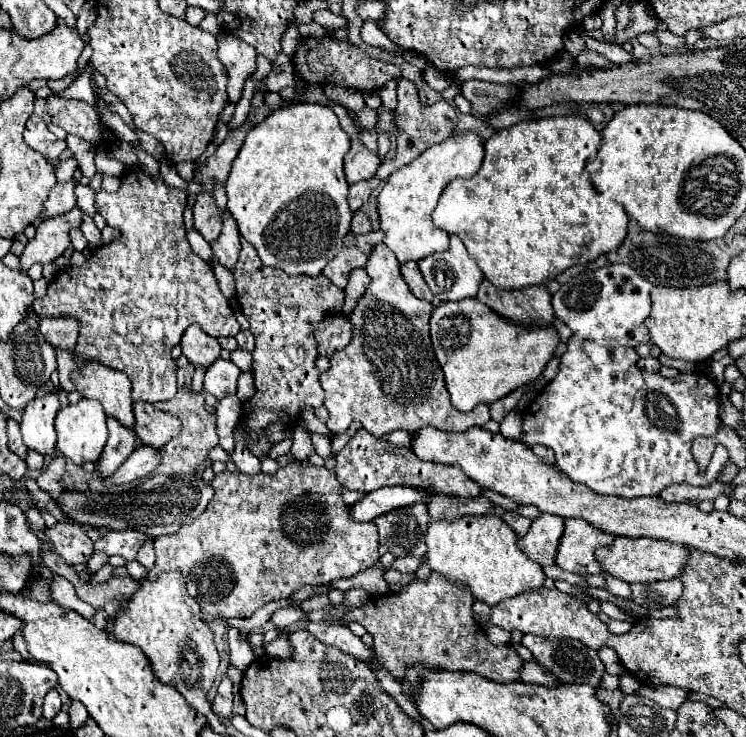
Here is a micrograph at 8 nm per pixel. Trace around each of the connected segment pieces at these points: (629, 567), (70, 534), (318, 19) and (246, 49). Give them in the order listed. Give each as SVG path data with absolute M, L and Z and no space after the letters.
M617 537L613 545L599 547L595 551L595 559L603 565L603 571L619 577L627 583L653 583L661 579L675 579L681 577L687 561L689 561L689 549L677 543L669 541L657 541L657 539L629 539L629 537Z
M57 523L53 527L43 529L49 537L57 555L61 555L69 565L87 563L93 553L93 541L87 537L87 529L75 523Z
M329 9L317 11L317 13L313 15L313 21L315 21L315 23L319 23L321 27L325 27L327 31L349 29L349 21L347 21L347 17L343 17L343 15L335 15L335 13L331 13Z
M219 37L219 59L229 71L229 85L227 85L227 95L229 103L237 105L241 99L241 91L245 85L245 79L255 73L257 69L257 53L251 45L237 37Z

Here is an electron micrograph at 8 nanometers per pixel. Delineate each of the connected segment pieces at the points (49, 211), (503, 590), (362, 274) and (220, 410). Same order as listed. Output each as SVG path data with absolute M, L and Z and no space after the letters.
M69 179L67 183L57 183L45 205L43 205L43 219L49 219L49 217L57 217L57 215L63 215L67 211L71 211L75 205L75 185L79 185L77 179Z
M463 515L459 519L431 519L425 533L431 571L445 575L457 585L471 589L473 597L487 605L497 605L531 587L543 587L545 575L519 547L519 535L499 515Z
M353 269L349 275L349 283L345 287L345 303L343 303L343 313L351 313L355 307L355 301L365 293L371 277L367 277L365 269Z
M227 395L223 397L217 407L215 407L215 415L217 415L217 435L219 435L219 445L231 453L233 451L233 427L237 427L239 423L239 413L243 413L243 403L237 395Z

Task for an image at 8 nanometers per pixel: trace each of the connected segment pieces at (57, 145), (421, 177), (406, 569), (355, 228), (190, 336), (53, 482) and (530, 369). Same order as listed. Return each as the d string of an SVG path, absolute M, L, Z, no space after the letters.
M31 115L27 119L27 125L25 125L25 141L31 149L47 155L47 159L57 165L59 163L59 155L67 149L67 143L57 139L45 125L45 121L39 117L39 115Z
M465 131L429 147L415 161L389 175L387 183L379 191L377 209L381 217L381 231L385 231L383 243L397 255L399 263L419 261L435 251L445 251L449 247L449 235L433 223L431 213L445 185L455 177L475 175L481 167L483 157L485 149L481 137L473 131Z
M403 557L403 559L395 559L393 563L393 569L401 571L401 573L415 573L417 567L419 567L421 559L415 559L415 557Z
M363 211L355 213L351 219L351 233L353 235L365 235L369 231L371 231L371 219Z
M191 325L181 339L181 349L183 355L195 365L203 365L209 367L221 353L221 345L215 337L203 333L203 329L199 325Z
M55 455L37 477L37 483L43 491L47 491L55 499L59 497L59 493L63 493L63 485L61 485L63 473L65 473L65 459L61 455Z
M475 299L441 303L439 307L435 307L429 323L431 323L433 349L445 373L445 383L451 395L451 403L459 411L471 411L479 403L489 405L509 395L511 391L533 383L543 373L545 365L553 357L559 343L557 329L527 329L527 325L511 325L511 321L503 321L503 317L499 317L497 313L491 313L487 305Z

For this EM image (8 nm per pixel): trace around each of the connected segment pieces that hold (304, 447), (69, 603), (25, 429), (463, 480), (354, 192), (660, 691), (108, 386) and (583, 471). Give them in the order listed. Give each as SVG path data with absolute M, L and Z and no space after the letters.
M301 425L295 427L295 439L293 439L293 447L289 451L289 455L293 459L307 459L309 455L313 453L313 445L311 445L311 439L309 439L309 431L303 429Z
M55 575L55 577L53 577L51 597L53 597L59 605L63 605L63 607L67 607L67 609L77 611L77 613L79 613L79 615L83 615L85 619L91 619L91 617L97 613L97 609L93 609L89 603L85 603L85 601L81 601L81 599L77 597L77 593L75 593L73 585L71 585L65 577L59 577L59 575Z
M53 387L41 397L35 397L31 405L23 409L23 423L21 423L21 433L23 433L23 443L39 451L41 455L53 455L55 451L55 429L53 421L59 411L59 393L61 387Z
M359 429L351 437L351 441L335 455L335 461L337 461L335 465L337 481L349 491L369 493L387 485L409 485L409 487L425 487L435 493L461 495L461 497L475 497L481 493L481 487L475 481L471 481L459 467L421 461L411 451L411 447L395 447L381 437L367 433L365 429Z
M367 179L367 181L359 181L359 183L355 183L355 185L349 185L349 207L351 207L351 211L355 213L355 211L359 211L361 207L363 207L363 203L367 203L369 201L369 197L371 197L371 193L373 193L373 189L377 189L377 185L379 185L379 179Z
M641 685L637 691L637 695L643 695L647 699L651 699L661 705L661 707L669 707L669 709L679 709L679 705L687 699L687 691L679 689L675 686L647 686Z
M57 349L57 373L59 373L59 385L71 393L71 391L77 391L81 393L83 397L89 397L89 399L97 399L101 401L103 409L107 415L119 419L123 425L127 427L133 427L135 419L133 419L133 399L131 399L131 383L127 379L127 375L123 371L115 371L111 367L105 367L105 365L99 365L97 361L79 361L77 353L71 351L71 349Z
M575 333L567 341L567 351L561 357L555 379L535 397L523 413L521 441L527 447L545 445L555 451L557 467L577 483L589 485L603 495L639 497L657 495L673 483L689 483L707 487L717 483L721 471L729 463L729 453L723 445L715 445L713 457L705 471L699 471L691 443L695 437L713 437L721 425L719 419L720 390L709 377L695 373L679 373L673 379L645 373L637 367L639 355L631 347L595 345Z

